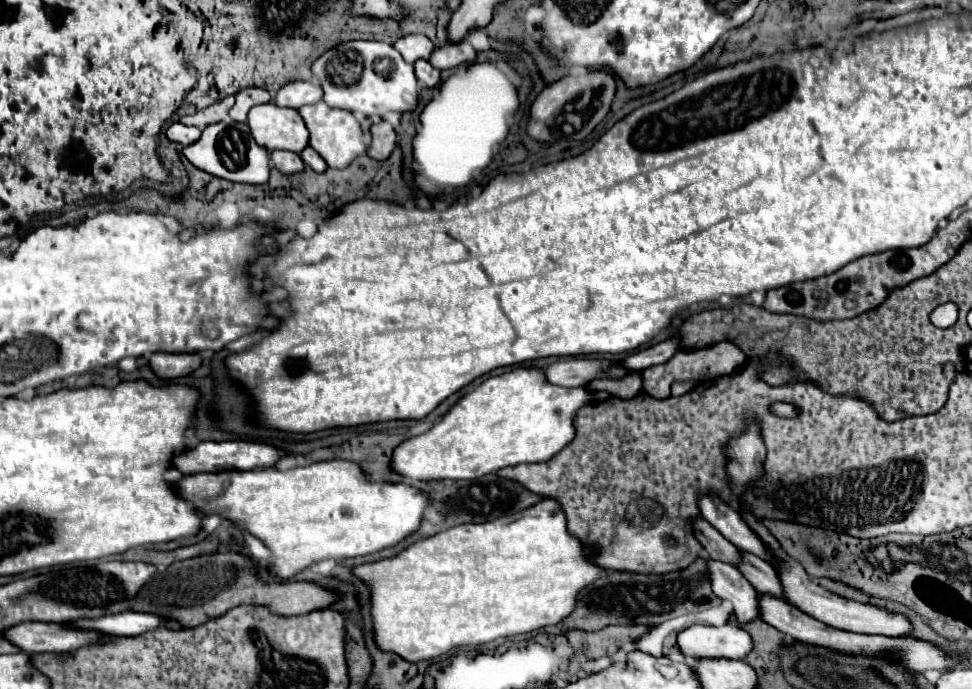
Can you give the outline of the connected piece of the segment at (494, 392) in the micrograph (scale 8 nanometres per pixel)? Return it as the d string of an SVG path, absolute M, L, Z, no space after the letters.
M515 369L497 377L485 379L471 393L463 395L439 423L429 431L403 441L395 447L389 467L393 473L403 475L411 481L437 481L437 479L477 479L487 473L495 473L503 467L519 463L541 463L549 461L575 437L573 417L579 407L589 403L593 393L587 387L565 389L545 381L545 375L539 369Z

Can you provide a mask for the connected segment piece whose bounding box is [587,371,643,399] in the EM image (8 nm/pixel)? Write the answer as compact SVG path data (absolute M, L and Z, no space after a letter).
M639 371L627 373L627 377L621 379L593 379L587 385L591 391L609 391L613 397L629 399L635 397L643 389L643 379Z

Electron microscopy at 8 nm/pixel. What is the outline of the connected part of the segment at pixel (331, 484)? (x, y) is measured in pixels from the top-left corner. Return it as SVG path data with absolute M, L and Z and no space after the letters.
M319 461L319 463L311 463L305 467L295 467L289 471L277 471L273 467L255 467L249 471L222 471L219 473L195 473L195 475L183 475L177 485L175 485L179 497L183 497L183 501L187 505L191 505L193 509L197 509L197 513L201 515L219 515L231 523L235 523L243 533L249 533L253 537L257 537L271 553L273 553L273 561L269 563L269 573L273 577L279 579L291 579L295 573L303 571L305 567L309 567L311 563L323 561L323 559L347 559L347 557L359 557L359 555L367 555L367 553L375 553L381 551L385 547L391 547L395 543L399 543L401 539L405 539L409 533L419 529L421 523L421 515L429 505L429 499L417 491L415 487L409 487L405 483L371 483L367 477L363 477L359 465L351 463L351 461Z

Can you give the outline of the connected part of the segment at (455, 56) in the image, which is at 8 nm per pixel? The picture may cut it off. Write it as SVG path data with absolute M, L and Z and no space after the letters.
M461 41L461 43L447 43L439 49L435 49L435 53L431 55L431 63L437 69L453 69L461 63L473 63L475 61L475 49L471 47L469 41Z

